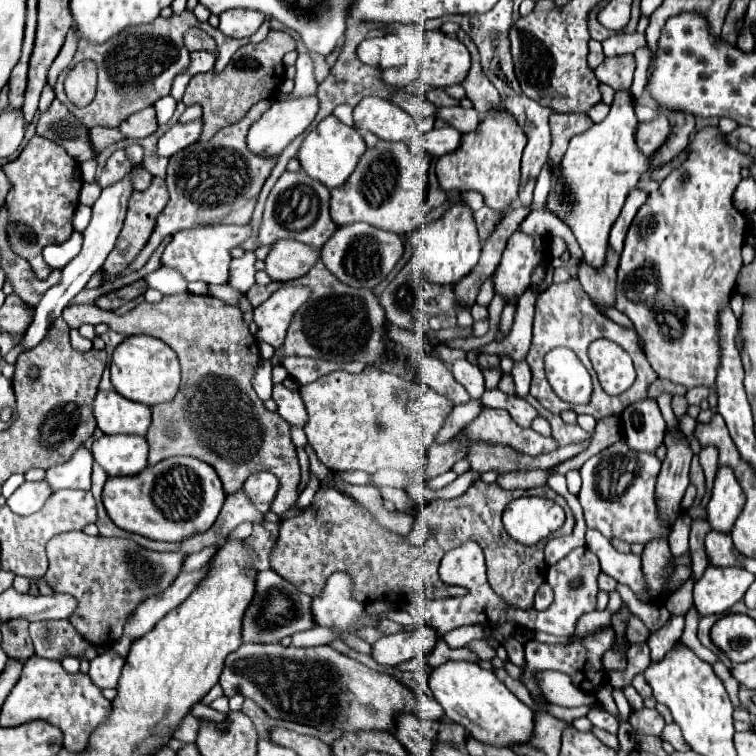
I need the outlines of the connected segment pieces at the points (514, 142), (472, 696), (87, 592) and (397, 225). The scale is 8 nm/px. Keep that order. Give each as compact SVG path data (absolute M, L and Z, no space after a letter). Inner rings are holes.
M490 112L478 124L476 132L462 134L462 148L454 154L446 154L436 162L438 182L444 192L466 192L476 190L484 196L486 206L496 212L506 210L518 198L520 182L520 158L526 146L526 134L508 112Z
M468 660L446 662L430 670L428 685L434 698L444 708L444 716L452 722L462 724L468 734L478 738L484 744L494 746L512 746L526 742L534 728L532 710L522 704L490 670L470 664Z
M64 532L48 542L48 560L50 568L44 576L48 586L54 592L72 594L78 600L78 608L70 616L70 622L76 626L78 632L82 632L82 636L90 644L108 646L108 640L114 642L120 638L122 624L138 602L142 602L148 596L160 594L164 588L168 588L168 584L178 576L184 556L178 552L152 552L128 538L104 538L104 536L88 536L84 532Z
M380 140L374 148L364 152L356 170L352 172L352 178L332 190L332 220L338 226L366 222L374 228L408 236L424 224L424 218L430 212L426 204L426 182L428 162L422 156L412 154L404 142Z

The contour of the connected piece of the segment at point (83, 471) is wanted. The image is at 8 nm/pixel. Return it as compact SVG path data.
M86 446L78 448L70 460L56 464L46 470L46 480L54 490L60 488L82 488L90 490L90 474L92 474L94 458Z

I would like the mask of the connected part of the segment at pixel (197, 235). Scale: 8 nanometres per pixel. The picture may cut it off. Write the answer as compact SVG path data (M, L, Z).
M250 222L244 226L236 224L218 224L218 226L198 226L190 230L180 230L172 236L170 244L162 254L162 266L178 270L188 282L206 282L206 284L226 284L228 282L228 266L230 266L230 250L246 242L252 234Z

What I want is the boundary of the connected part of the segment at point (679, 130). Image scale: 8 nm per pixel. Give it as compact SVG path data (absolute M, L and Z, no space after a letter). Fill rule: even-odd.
M668 112L670 124L672 124L672 136L668 138L668 142L658 150L658 156L654 156L654 164L666 162L670 158L674 158L682 148L688 146L688 138L690 132L694 130L694 116L690 114L682 114L682 112Z

